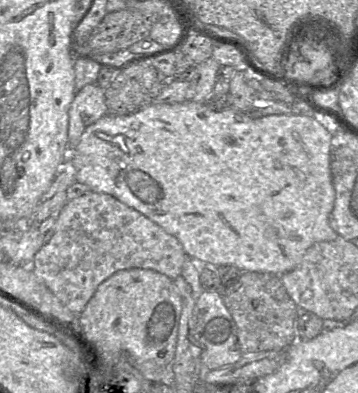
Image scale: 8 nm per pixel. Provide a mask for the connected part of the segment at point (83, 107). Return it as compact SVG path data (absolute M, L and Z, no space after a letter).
M97 82L85 85L76 92L68 115L69 154L79 143L85 129L107 114L104 89Z

